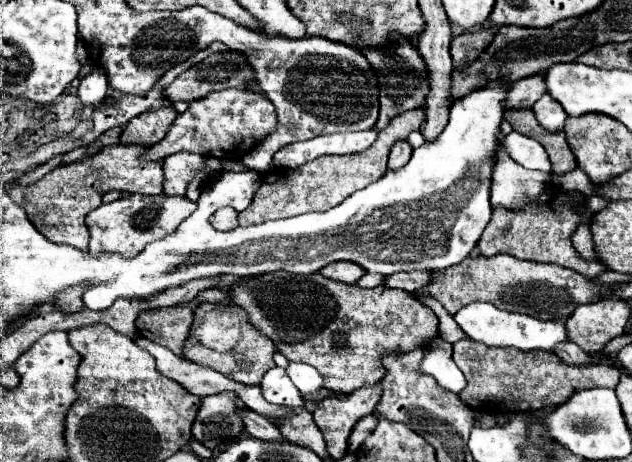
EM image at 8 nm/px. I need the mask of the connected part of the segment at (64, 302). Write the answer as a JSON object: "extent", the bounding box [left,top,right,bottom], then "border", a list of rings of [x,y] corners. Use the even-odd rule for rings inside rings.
{"extent":[57,288,83,312],"border":[[[69,288],[67,292],[61,294],[57,310],[61,312],[79,312],[83,310],[83,302],[81,302],[81,288]]]}

